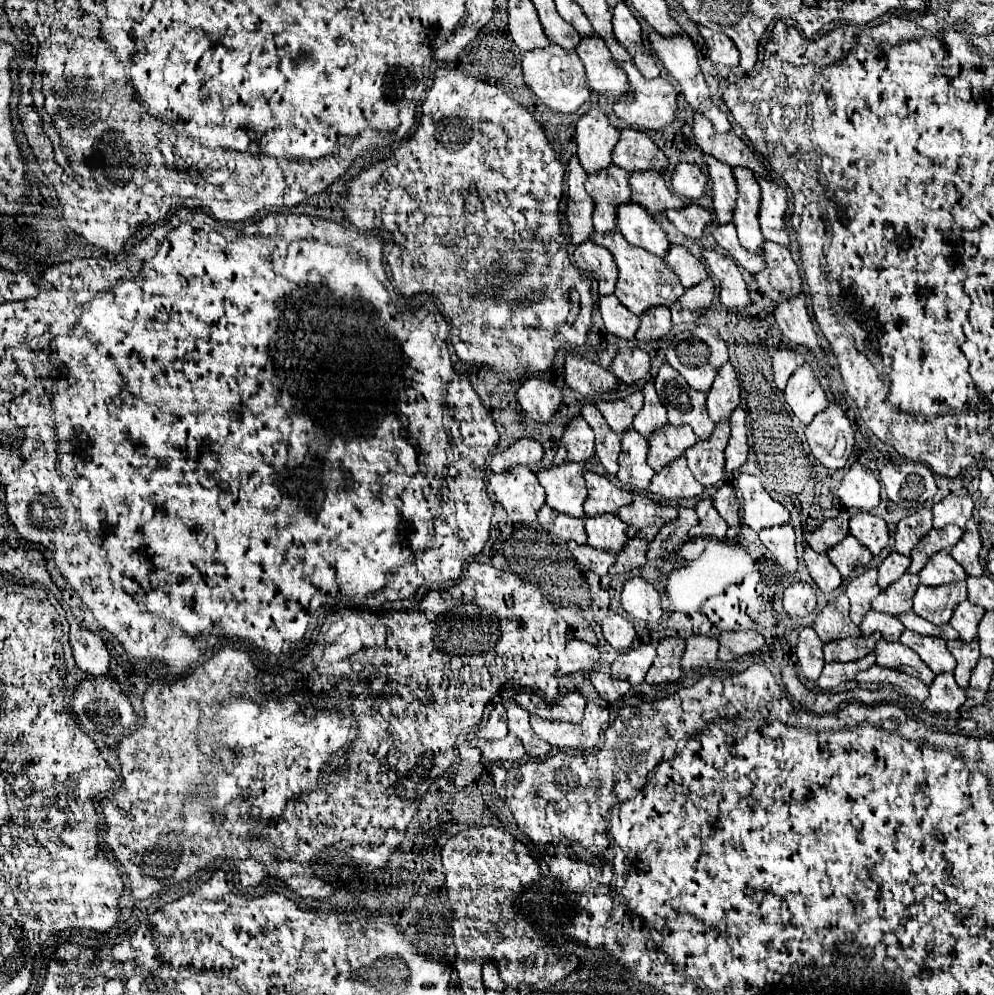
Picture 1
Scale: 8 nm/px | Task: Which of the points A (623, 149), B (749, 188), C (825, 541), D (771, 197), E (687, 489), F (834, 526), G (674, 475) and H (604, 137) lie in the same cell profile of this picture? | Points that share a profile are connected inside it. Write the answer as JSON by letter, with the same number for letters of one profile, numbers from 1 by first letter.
{"A":1,"B":2,"C":3,"D":4,"E":5,"F":3,"G":5,"H":6}

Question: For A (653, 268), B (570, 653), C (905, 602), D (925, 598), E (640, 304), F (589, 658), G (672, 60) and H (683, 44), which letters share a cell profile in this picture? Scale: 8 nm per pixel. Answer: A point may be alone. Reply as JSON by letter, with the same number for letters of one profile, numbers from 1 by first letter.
{"A":1,"B":2,"C":3,"D":4,"E":1,"F":2,"G":5,"H":5}

